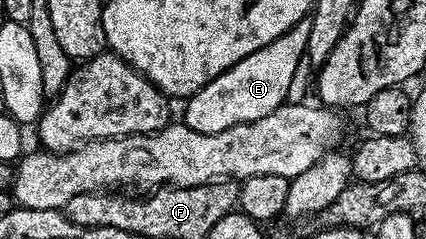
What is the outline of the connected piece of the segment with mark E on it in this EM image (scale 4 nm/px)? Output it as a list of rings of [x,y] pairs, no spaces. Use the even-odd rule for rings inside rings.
[[[307,18],[292,26],[282,37],[275,38],[262,49],[255,50],[237,65],[222,72],[198,93],[189,96],[186,113],[182,116],[183,122],[194,131],[210,134],[270,115],[287,102],[290,85],[298,77],[300,63],[303,64],[307,54],[309,35],[310,23]]]

